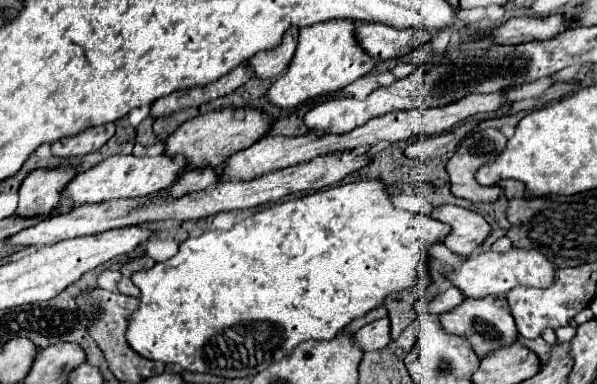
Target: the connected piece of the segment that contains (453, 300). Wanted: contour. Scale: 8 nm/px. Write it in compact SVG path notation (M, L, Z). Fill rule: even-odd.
M451 287L451 289L439 293L431 303L427 303L427 311L435 313L435 315L441 315L445 311L451 311L451 309L459 307L459 303L463 303L463 301L465 301L463 293L457 287Z

